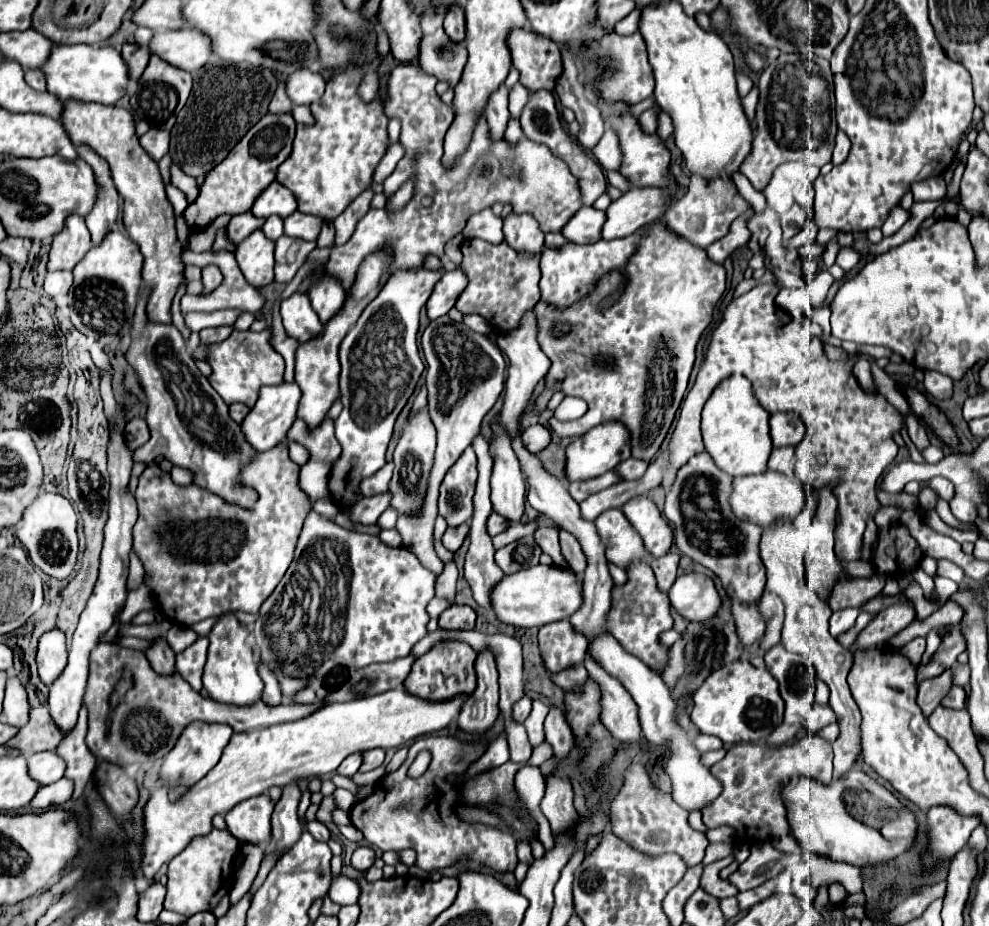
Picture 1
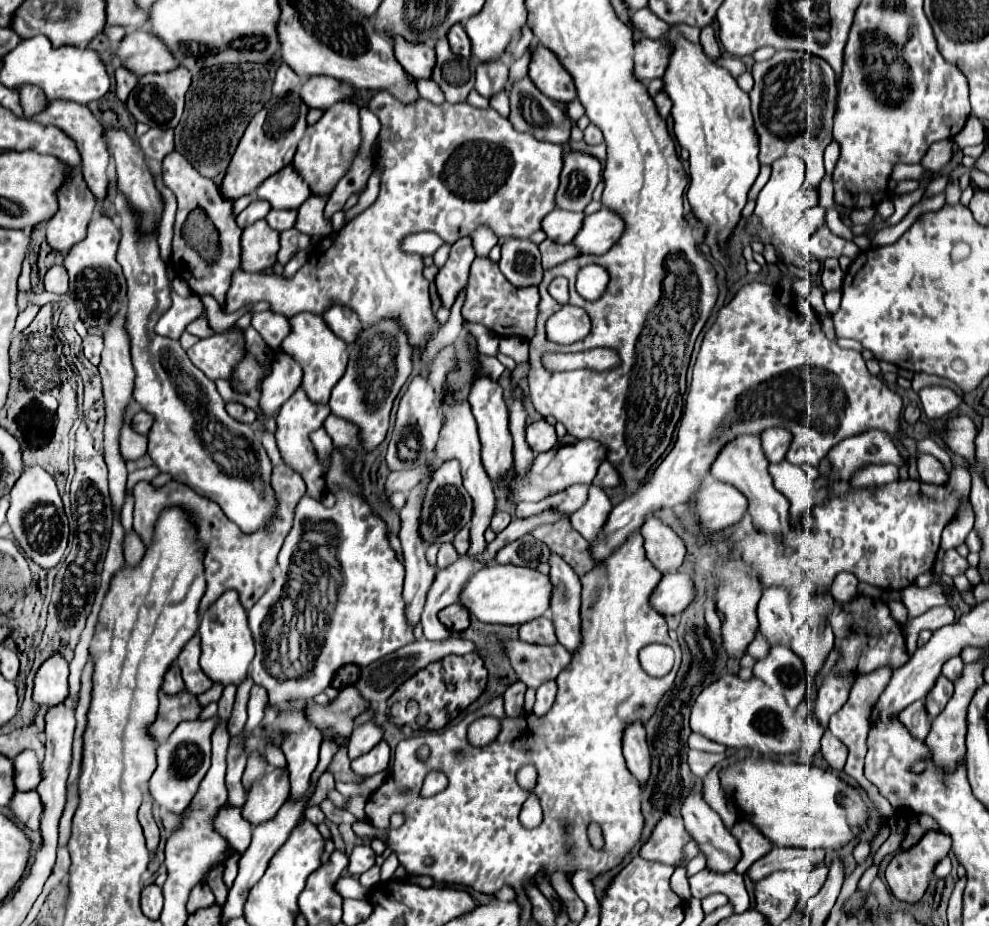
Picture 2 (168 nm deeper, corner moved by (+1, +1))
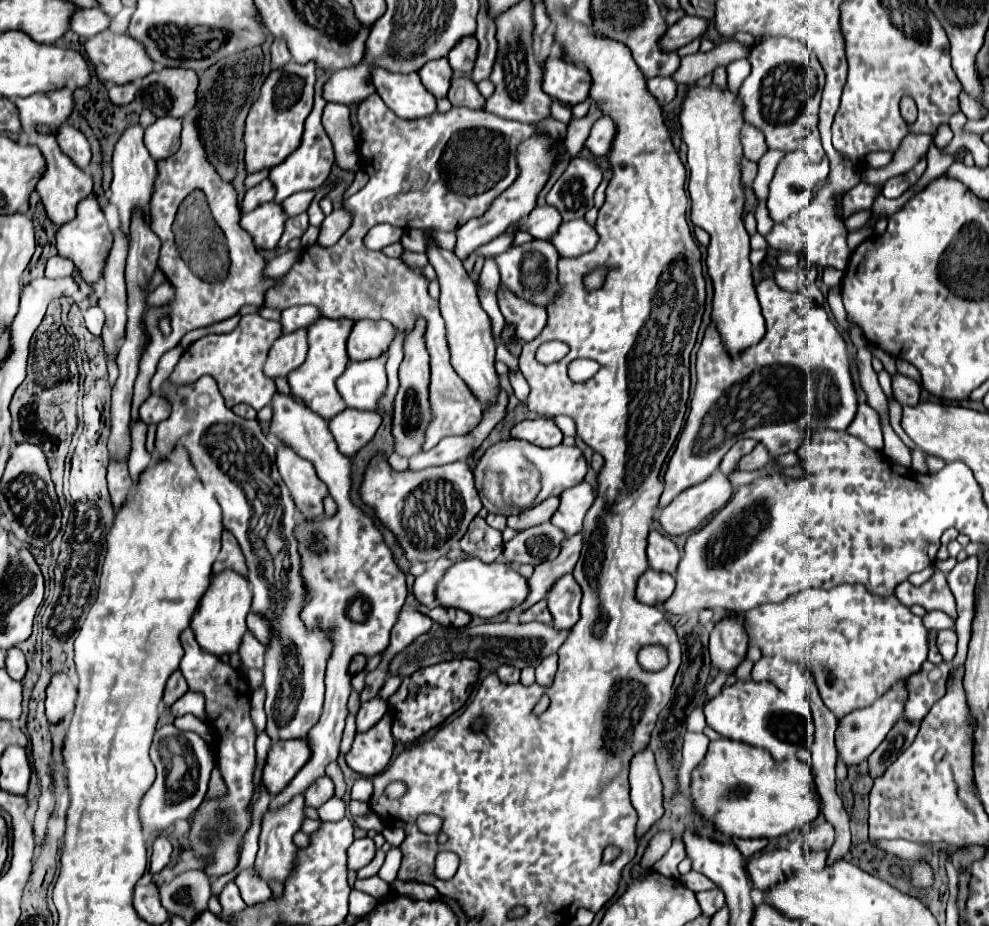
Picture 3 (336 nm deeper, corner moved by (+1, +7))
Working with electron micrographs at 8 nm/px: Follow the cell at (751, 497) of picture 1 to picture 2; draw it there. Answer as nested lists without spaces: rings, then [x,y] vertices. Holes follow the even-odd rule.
[[[710,482],[696,494],[696,514],[704,526],[726,530],[748,514],[748,498],[732,484]]]

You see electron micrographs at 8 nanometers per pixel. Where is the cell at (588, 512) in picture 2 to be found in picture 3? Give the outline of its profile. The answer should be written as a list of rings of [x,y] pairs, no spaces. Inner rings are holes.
[[[580,482],[560,494],[560,506],[552,514],[550,522],[564,530],[568,536],[578,534],[582,528],[584,512],[588,512],[588,504],[594,500],[594,490],[588,482]]]

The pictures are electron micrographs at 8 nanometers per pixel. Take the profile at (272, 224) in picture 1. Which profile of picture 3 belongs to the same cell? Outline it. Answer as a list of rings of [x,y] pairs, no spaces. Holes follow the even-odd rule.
[[[302,190],[302,192],[296,192],[296,194],[292,194],[290,198],[286,198],[286,200],[282,202],[286,214],[288,214],[288,216],[296,216],[296,214],[306,212],[308,206],[310,206],[310,202],[314,200],[316,192],[318,192],[318,190]]]

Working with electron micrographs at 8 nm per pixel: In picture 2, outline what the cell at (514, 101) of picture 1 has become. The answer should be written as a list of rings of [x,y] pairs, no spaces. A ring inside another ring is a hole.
[[[530,50],[520,60],[516,60],[516,62],[510,64],[510,80],[508,80],[506,88],[512,88],[516,84],[516,78],[522,80],[528,74],[528,62],[530,62]]]

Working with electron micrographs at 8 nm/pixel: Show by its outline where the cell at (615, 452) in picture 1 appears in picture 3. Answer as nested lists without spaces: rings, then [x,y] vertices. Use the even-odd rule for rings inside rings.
[[[510,438],[510,440],[500,440],[496,444],[492,444],[484,454],[482,458],[478,460],[478,466],[482,466],[480,462],[484,462],[484,476],[482,476],[482,490],[484,490],[484,496],[496,506],[496,510],[504,516],[510,516],[510,514],[520,514],[524,508],[530,508],[550,496],[560,496],[560,492],[564,492],[566,488],[574,486],[574,484],[580,484],[586,476],[586,460],[584,460],[584,454],[578,446],[554,446],[554,448],[536,448],[532,446],[530,442],[524,442],[524,440],[516,440],[516,438]]]

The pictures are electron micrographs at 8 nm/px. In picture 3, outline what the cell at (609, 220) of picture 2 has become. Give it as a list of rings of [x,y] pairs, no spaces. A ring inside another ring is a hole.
[[[572,220],[560,224],[558,232],[550,238],[562,258],[576,258],[596,246],[596,230],[586,220]]]

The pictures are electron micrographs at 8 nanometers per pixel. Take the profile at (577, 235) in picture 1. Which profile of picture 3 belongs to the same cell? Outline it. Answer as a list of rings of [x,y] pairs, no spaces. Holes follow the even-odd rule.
[[[544,204],[544,206],[538,206],[532,210],[532,214],[522,220],[522,224],[518,226],[518,230],[522,232],[528,232],[532,238],[538,238],[538,240],[548,240],[556,234],[558,226],[562,224],[562,216],[560,212],[556,212],[556,208]]]

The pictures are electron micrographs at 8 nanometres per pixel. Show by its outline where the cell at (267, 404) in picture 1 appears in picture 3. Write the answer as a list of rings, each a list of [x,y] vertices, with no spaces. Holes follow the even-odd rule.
[[[298,328],[290,334],[280,336],[276,344],[270,348],[268,362],[264,366],[264,372],[268,378],[276,376],[288,376],[296,366],[300,366],[308,352],[308,340],[306,340],[306,328]]]

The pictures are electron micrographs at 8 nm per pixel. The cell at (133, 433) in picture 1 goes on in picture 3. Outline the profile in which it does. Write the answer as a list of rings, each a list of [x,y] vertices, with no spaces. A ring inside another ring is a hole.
[[[150,394],[146,402],[140,406],[140,418],[146,424],[160,424],[170,416],[170,400],[162,394]]]

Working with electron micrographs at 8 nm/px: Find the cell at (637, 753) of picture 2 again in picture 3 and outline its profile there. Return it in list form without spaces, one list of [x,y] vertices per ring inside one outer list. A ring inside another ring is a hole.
[[[644,750],[632,758],[630,766],[630,796],[632,806],[638,812],[636,822],[636,840],[640,840],[656,820],[662,818],[662,782],[656,770],[654,754]]]

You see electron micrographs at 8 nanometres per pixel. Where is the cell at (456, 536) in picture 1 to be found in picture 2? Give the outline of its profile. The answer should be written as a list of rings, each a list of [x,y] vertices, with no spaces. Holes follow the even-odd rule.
[[[464,526],[464,528],[456,534],[456,538],[452,540],[452,544],[454,544],[454,548],[456,548],[456,552],[458,552],[460,556],[466,554],[466,550],[468,550],[468,526]]]

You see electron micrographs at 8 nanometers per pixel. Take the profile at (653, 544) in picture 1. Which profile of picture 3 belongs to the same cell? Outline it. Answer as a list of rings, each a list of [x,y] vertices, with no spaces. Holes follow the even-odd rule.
[[[652,530],[648,536],[648,546],[646,546],[646,556],[648,556],[648,566],[652,570],[676,574],[678,562],[680,562],[680,552],[676,544],[664,536],[658,530]]]

